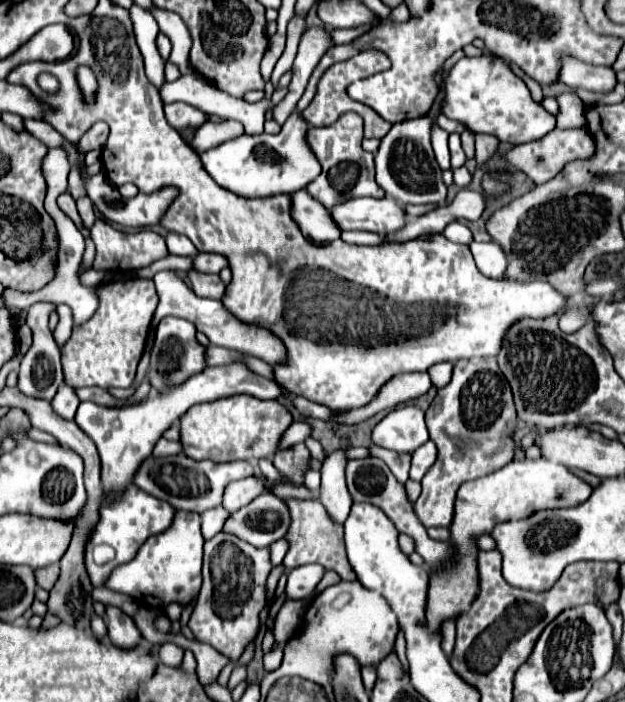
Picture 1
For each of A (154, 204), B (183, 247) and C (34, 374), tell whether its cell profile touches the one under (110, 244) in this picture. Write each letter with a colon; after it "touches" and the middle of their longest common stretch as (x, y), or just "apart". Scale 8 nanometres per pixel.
A: touches (105, 220)
B: touches (166, 245)
C: apart

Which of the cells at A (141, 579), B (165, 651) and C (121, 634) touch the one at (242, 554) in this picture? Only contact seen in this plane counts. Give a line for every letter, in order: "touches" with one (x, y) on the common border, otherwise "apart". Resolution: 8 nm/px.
A: touches (201, 568)
B: apart
C: apart

